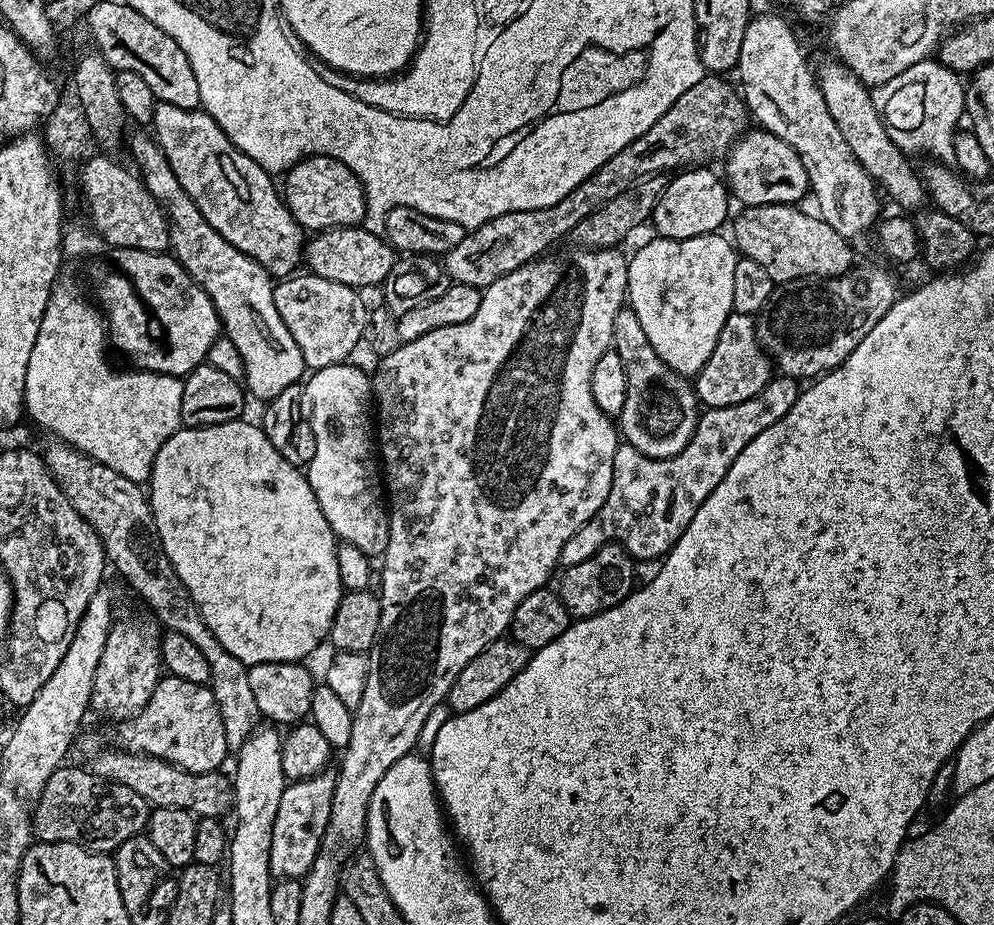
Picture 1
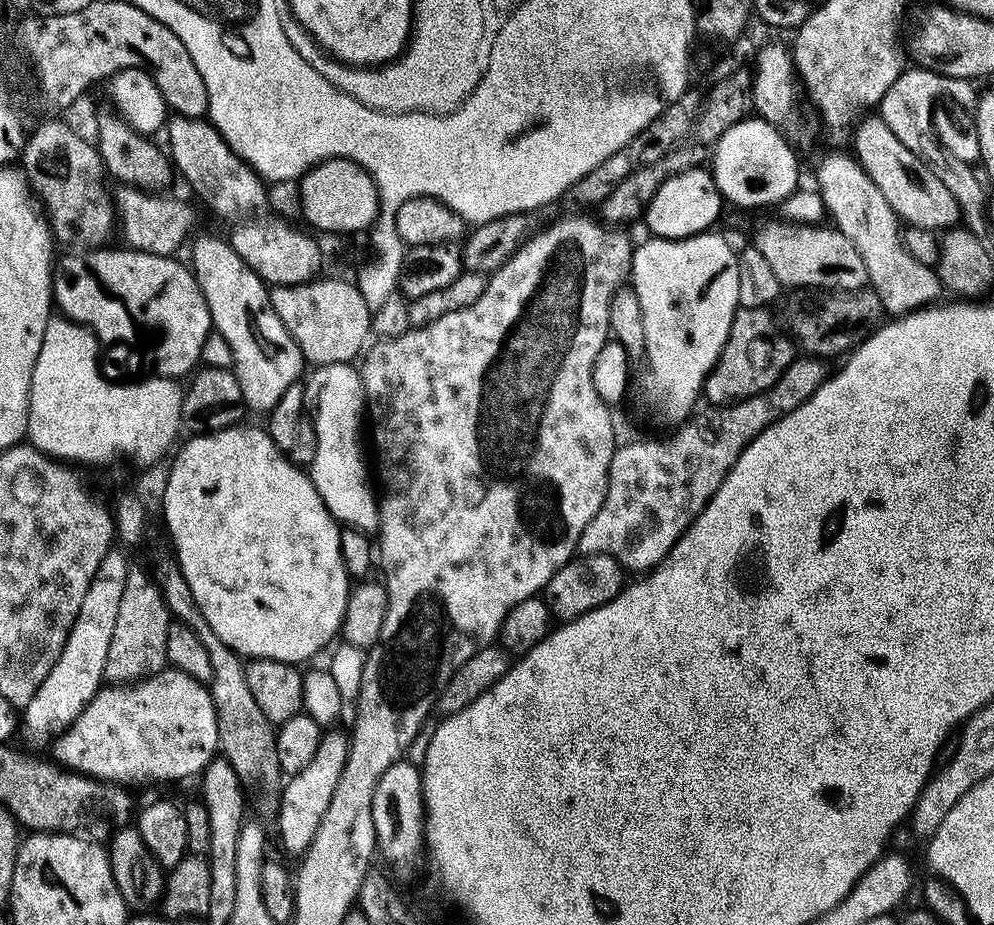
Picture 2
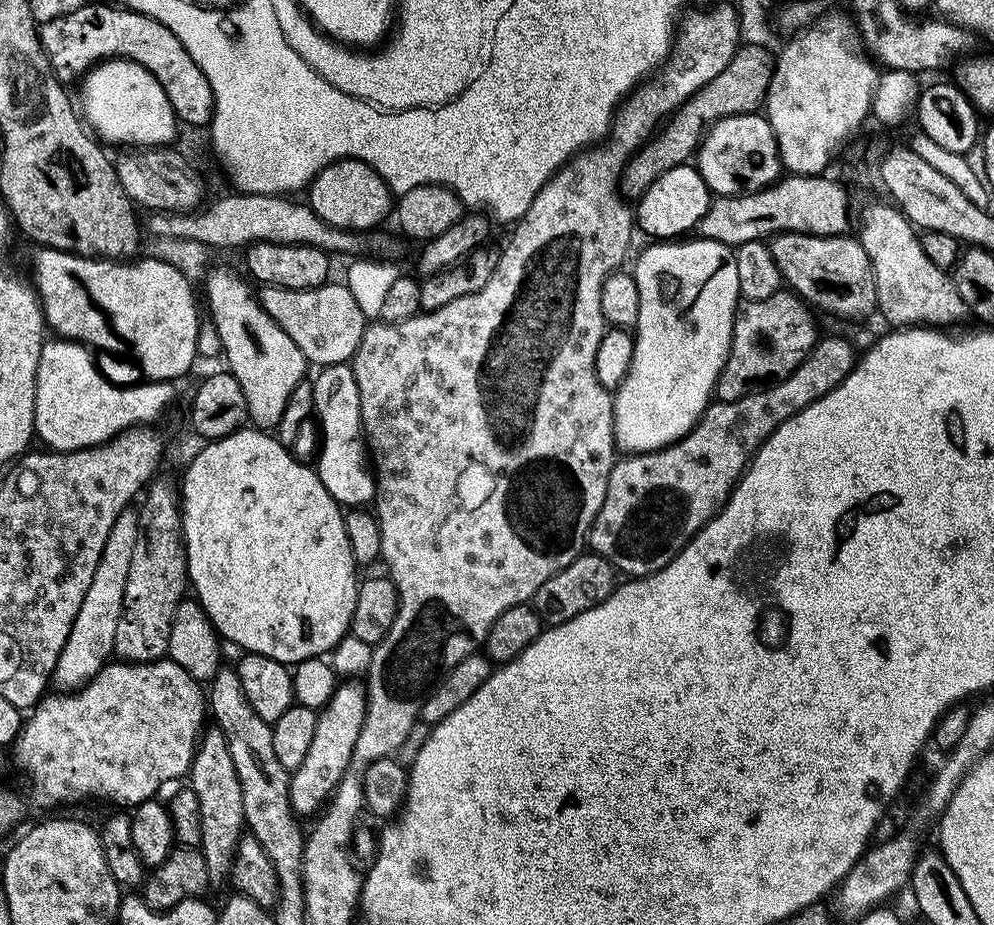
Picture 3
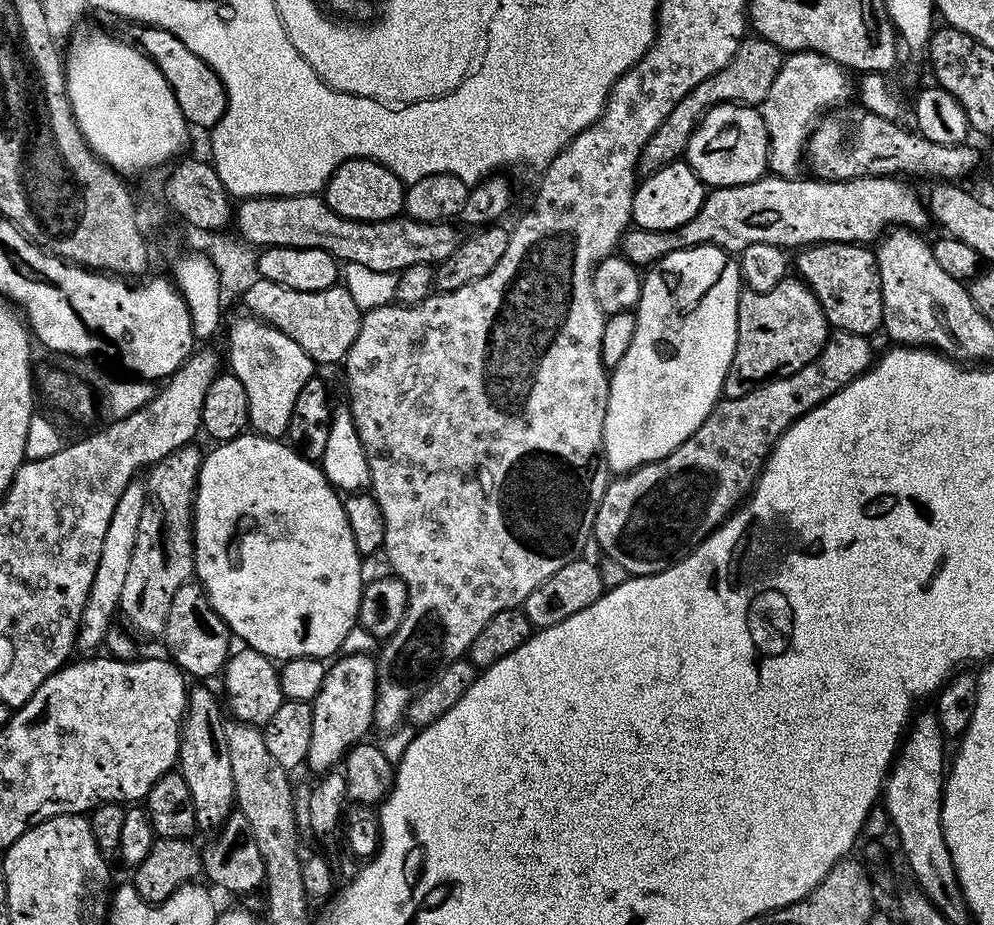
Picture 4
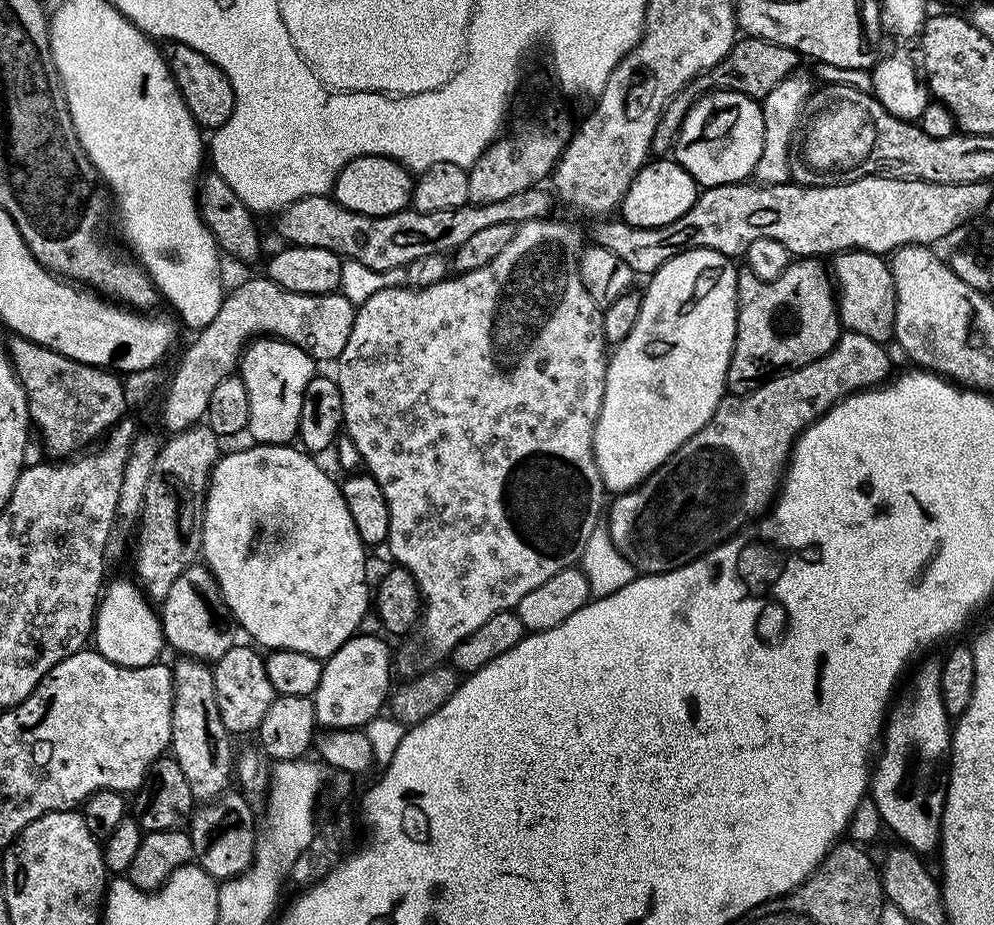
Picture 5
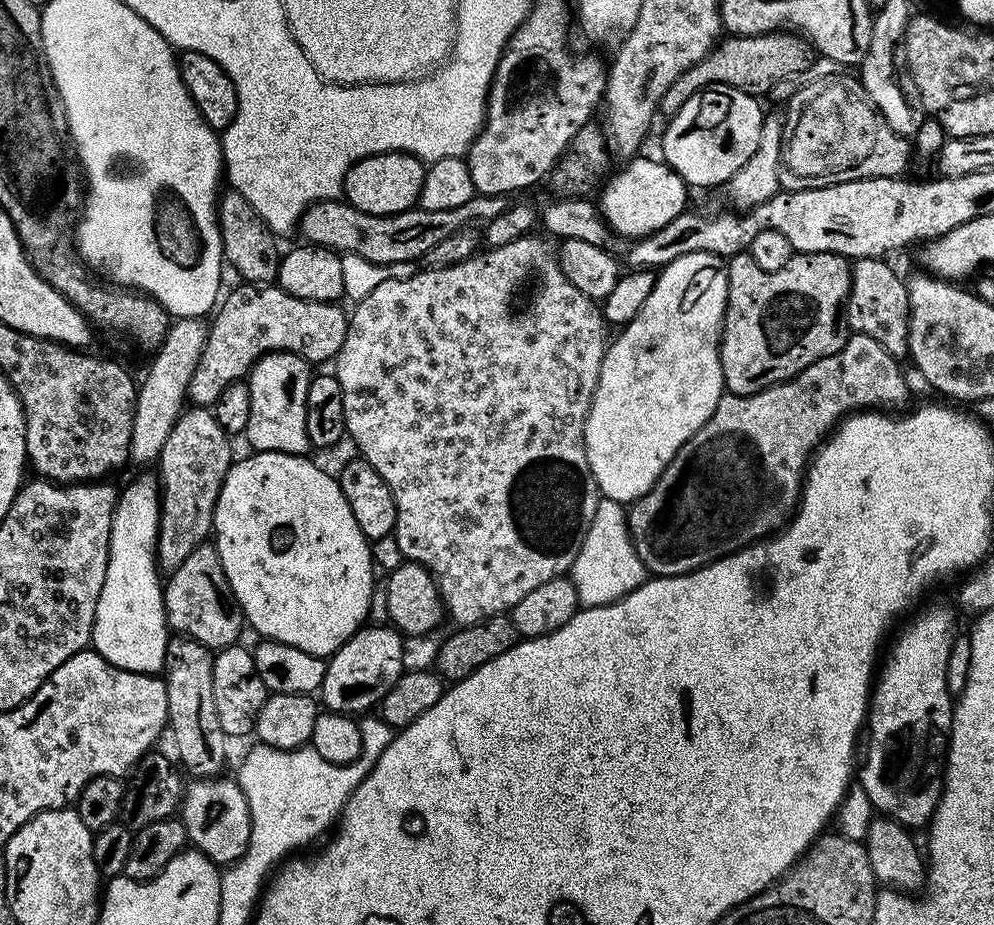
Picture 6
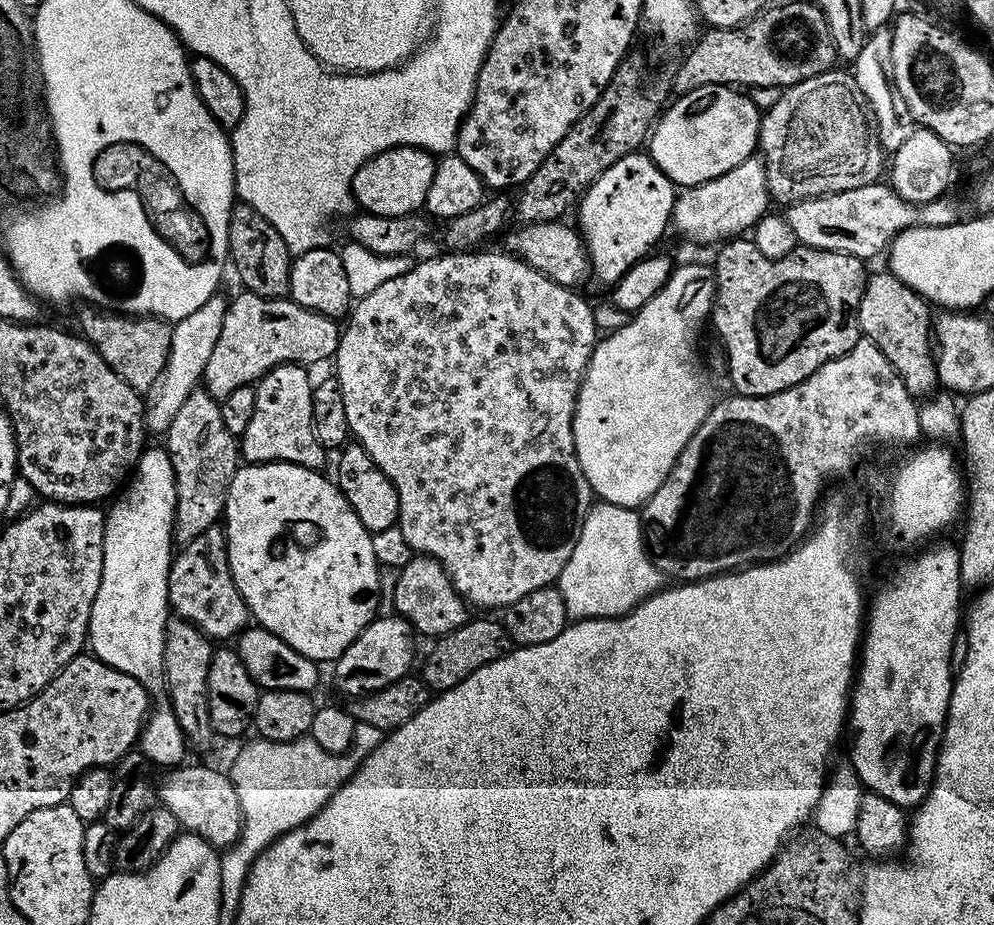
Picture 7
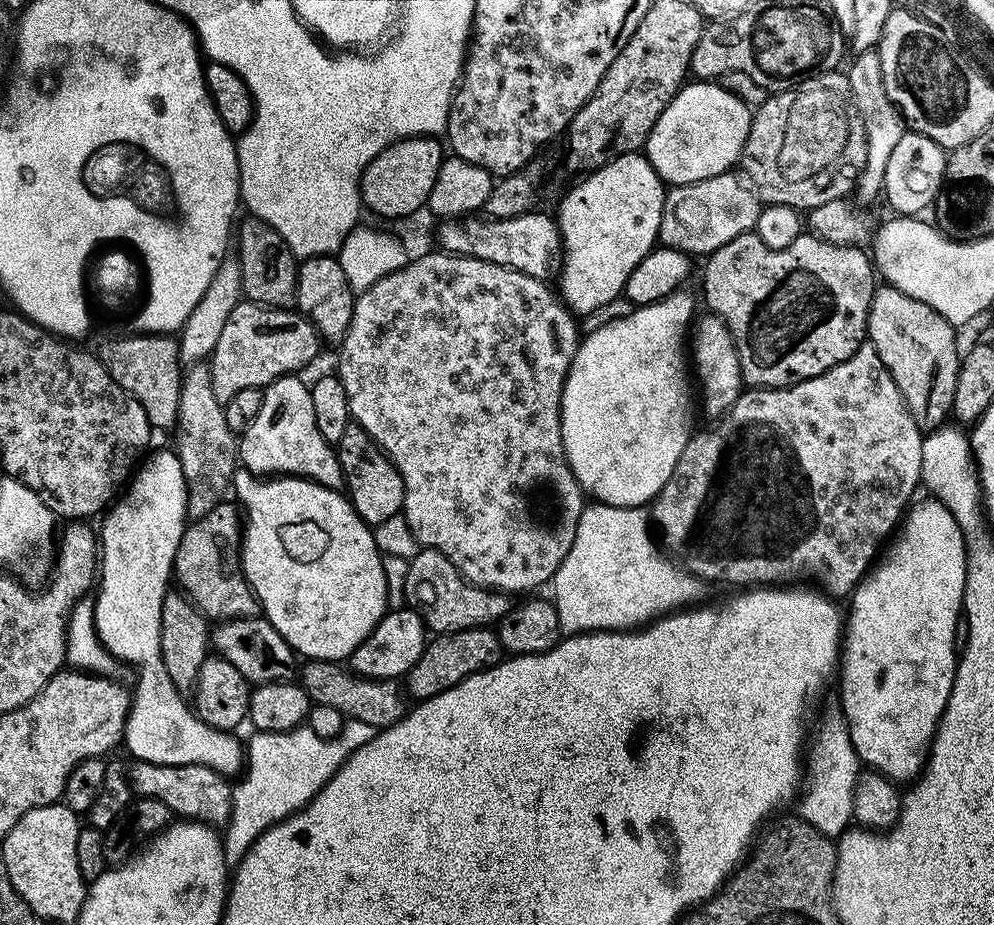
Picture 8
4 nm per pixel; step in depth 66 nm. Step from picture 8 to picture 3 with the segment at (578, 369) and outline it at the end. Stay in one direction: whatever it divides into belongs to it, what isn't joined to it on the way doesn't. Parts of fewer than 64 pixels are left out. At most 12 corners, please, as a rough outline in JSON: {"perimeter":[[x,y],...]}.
{"perimeter":[[735,251],[636,260],[621,453],[684,437],[714,396],[741,299]]}

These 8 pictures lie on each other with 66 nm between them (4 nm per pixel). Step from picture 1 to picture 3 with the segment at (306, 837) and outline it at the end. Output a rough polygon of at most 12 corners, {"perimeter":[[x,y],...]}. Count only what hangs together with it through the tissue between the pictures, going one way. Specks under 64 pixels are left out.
{"perimeter":[[337,683],[290,776],[297,817],[315,817],[352,765],[368,693]]}

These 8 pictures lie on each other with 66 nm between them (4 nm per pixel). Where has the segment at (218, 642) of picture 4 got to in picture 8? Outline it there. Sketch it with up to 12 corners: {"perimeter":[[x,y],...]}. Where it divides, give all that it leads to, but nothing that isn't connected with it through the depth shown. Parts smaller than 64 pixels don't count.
{"perimeter":[[242,516],[185,527],[174,580],[212,622],[261,615],[240,569]]}

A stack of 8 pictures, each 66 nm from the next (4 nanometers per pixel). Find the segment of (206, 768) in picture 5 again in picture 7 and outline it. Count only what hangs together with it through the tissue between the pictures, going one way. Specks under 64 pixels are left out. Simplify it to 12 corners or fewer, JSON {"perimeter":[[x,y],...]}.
{"perimeter":[[188,620],[164,625],[164,682],[185,741],[214,741],[214,644]]}

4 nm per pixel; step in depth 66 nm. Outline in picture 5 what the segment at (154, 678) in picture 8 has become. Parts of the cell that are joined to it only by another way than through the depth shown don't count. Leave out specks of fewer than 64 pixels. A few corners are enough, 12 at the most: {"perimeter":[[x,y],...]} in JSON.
{"perimeter":[[135,579],[103,589],[94,648],[127,668],[165,651],[157,609]]}

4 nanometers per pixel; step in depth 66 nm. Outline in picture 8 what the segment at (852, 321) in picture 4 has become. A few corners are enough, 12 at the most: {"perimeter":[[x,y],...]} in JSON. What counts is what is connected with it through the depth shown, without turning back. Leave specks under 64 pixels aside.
{"perimeter":[[877,287],[867,339],[921,430],[952,411],[957,329]]}

